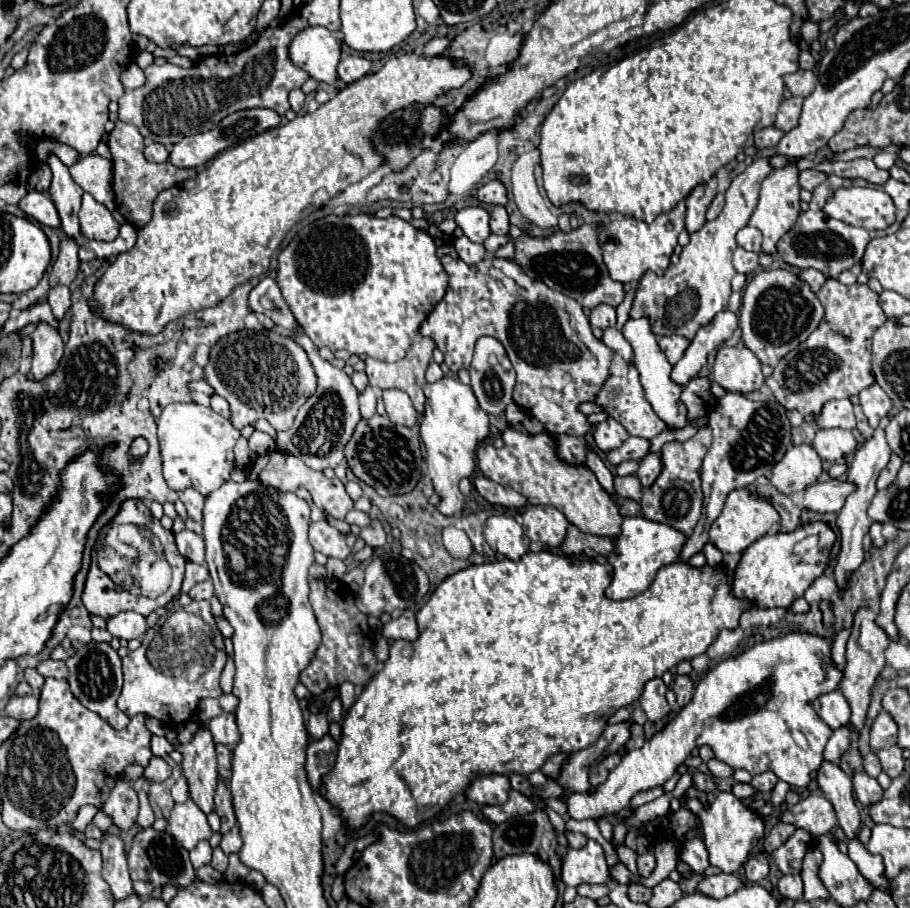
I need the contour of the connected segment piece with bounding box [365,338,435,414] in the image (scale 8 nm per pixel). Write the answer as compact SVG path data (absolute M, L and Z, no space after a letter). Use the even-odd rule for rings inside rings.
M417 338L407 356L403 360L397 360L393 364L379 362L373 358L367 358L367 376L369 384L375 388L399 388L409 394L413 400L413 406L419 414L423 414L425 408L425 396L423 396L423 384L425 384L425 370L433 358L435 342L431 338Z

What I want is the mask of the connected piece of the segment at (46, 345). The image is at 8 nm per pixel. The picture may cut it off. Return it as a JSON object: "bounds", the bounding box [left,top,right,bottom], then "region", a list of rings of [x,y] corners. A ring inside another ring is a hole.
{"bounds":[27,322,63,380],"region":[[[39,322],[37,330],[31,334],[31,340],[33,340],[33,358],[27,378],[43,380],[57,370],[63,358],[63,340],[59,332],[45,322]]]}

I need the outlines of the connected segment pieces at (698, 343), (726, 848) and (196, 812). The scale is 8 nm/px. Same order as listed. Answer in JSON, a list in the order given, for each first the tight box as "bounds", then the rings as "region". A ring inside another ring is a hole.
[{"bounds":[671,310,737,386],"region":[[[729,310],[719,312],[705,328],[697,332],[697,336],[691,340],[689,348],[685,350],[683,358],[673,366],[671,380],[675,384],[685,386],[691,378],[695,378],[707,364],[707,356],[719,348],[737,328],[737,316]]]},{"bounds":[685,792,765,872],"region":[[[719,792],[711,804],[703,804],[697,798],[689,798],[685,804],[693,814],[699,816],[701,820],[701,830],[703,830],[703,842],[709,852],[709,864],[721,868],[723,872],[737,872],[745,860],[749,858],[755,842],[759,842],[765,834],[765,824],[761,818],[757,818],[755,812],[747,810],[745,804],[735,798],[731,792]]]},{"bounds":[167,800,211,850],"region":[[[193,800],[175,804],[167,820],[167,834],[173,836],[185,850],[193,850],[197,842],[211,838],[207,816],[197,808]]]}]

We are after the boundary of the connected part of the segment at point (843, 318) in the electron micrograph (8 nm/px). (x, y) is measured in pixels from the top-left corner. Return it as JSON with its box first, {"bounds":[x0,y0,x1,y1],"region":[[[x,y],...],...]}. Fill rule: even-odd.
{"bounds":[765,278,887,424],"region":[[[829,278],[817,296],[825,308],[825,320],[805,342],[783,356],[765,380],[777,402],[787,410],[799,410],[809,424],[815,424],[825,402],[849,398],[873,384],[871,336],[887,318],[879,306],[877,292],[869,290],[867,284],[845,286],[837,278]]]}

